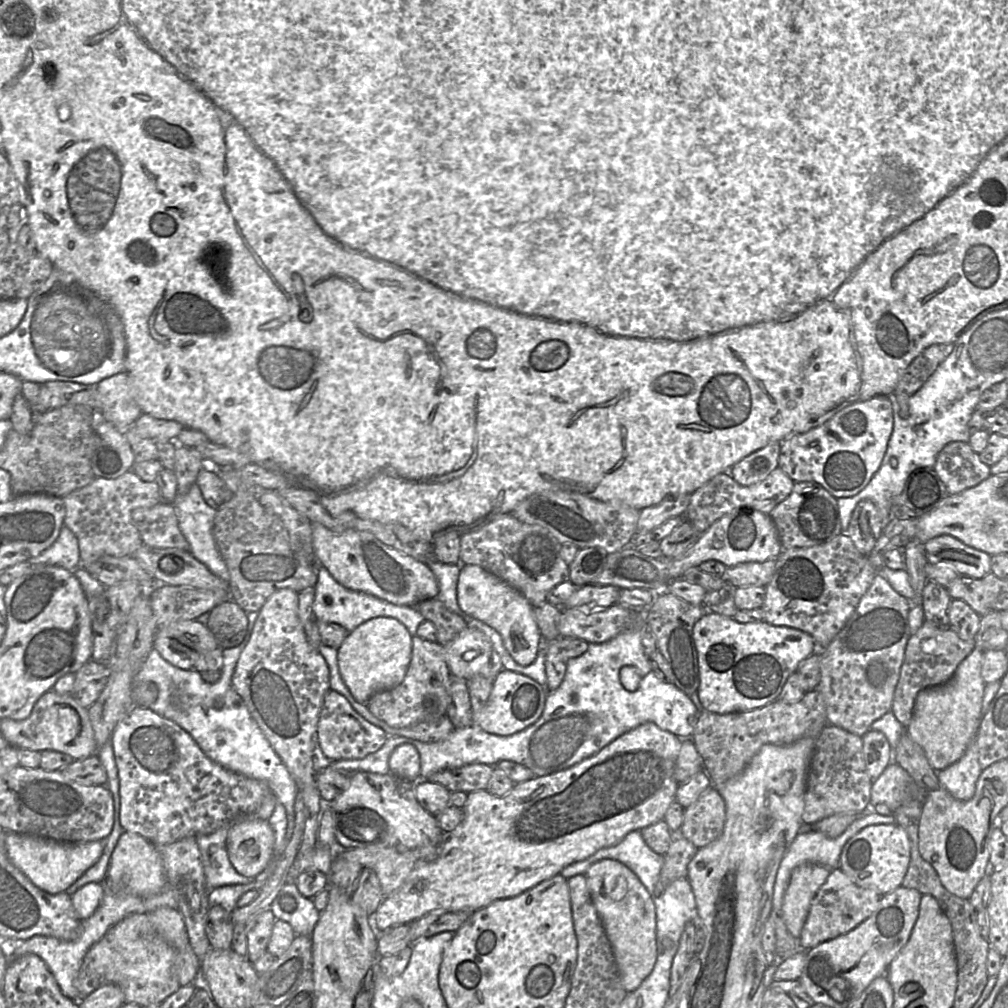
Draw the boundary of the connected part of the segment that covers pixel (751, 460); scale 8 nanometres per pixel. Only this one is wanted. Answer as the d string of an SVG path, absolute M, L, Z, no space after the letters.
M773 442L744 457L729 470L729 474L740 485L757 484L778 467L782 442Z

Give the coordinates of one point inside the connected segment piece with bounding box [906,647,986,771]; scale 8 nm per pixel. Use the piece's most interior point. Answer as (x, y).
(945, 720)

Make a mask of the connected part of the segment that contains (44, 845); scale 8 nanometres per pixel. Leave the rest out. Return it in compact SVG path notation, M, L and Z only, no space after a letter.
M7 832L6 852L11 863L41 890L50 894L64 892L100 858L106 838L85 842L60 842L30 834Z

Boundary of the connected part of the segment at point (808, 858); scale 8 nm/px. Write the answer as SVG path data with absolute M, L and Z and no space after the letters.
M871 808L861 817L854 820L839 836L835 838L829 838L823 833L811 829L811 825L804 825L804 829L795 837L781 860L773 889L772 910L782 909L784 893L789 885L790 877L794 868L804 863L819 864L828 867L831 870L839 867L842 849L852 836L870 825L894 823L896 823L896 820L893 814L887 816L881 815L875 811L875 808Z

